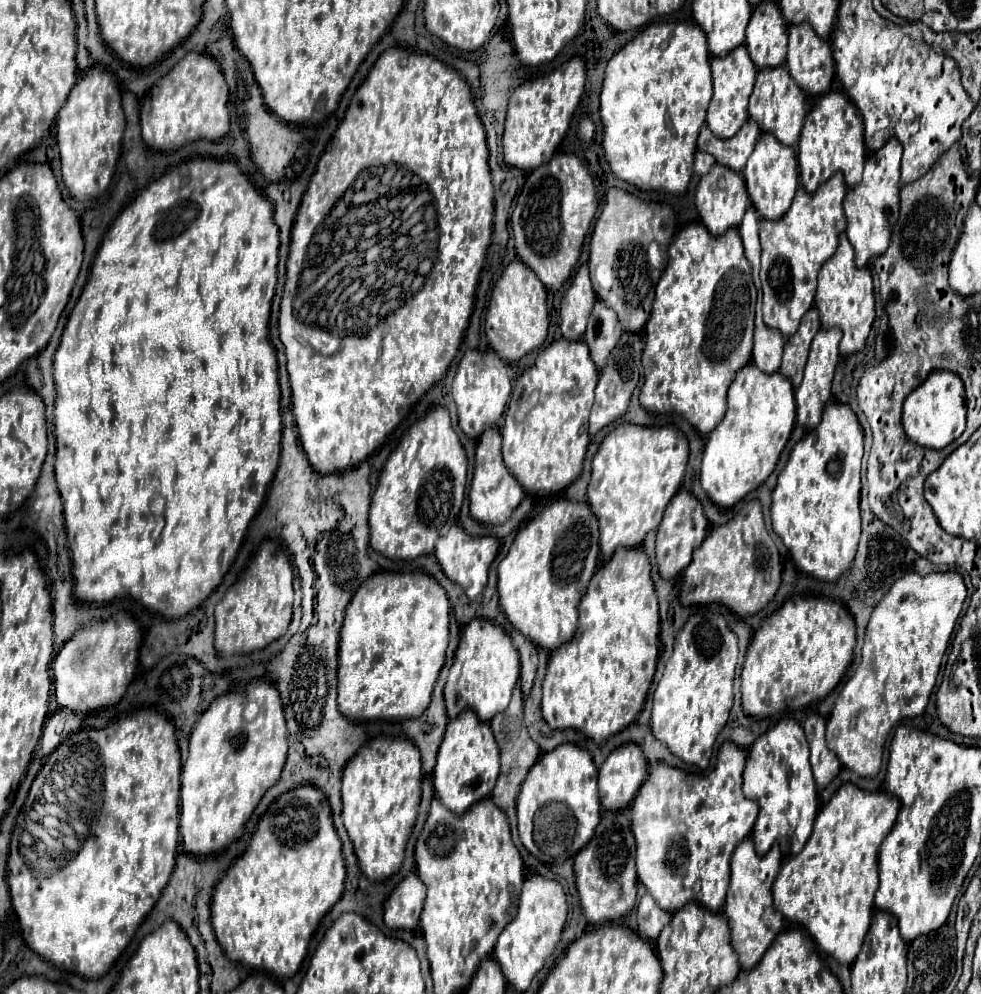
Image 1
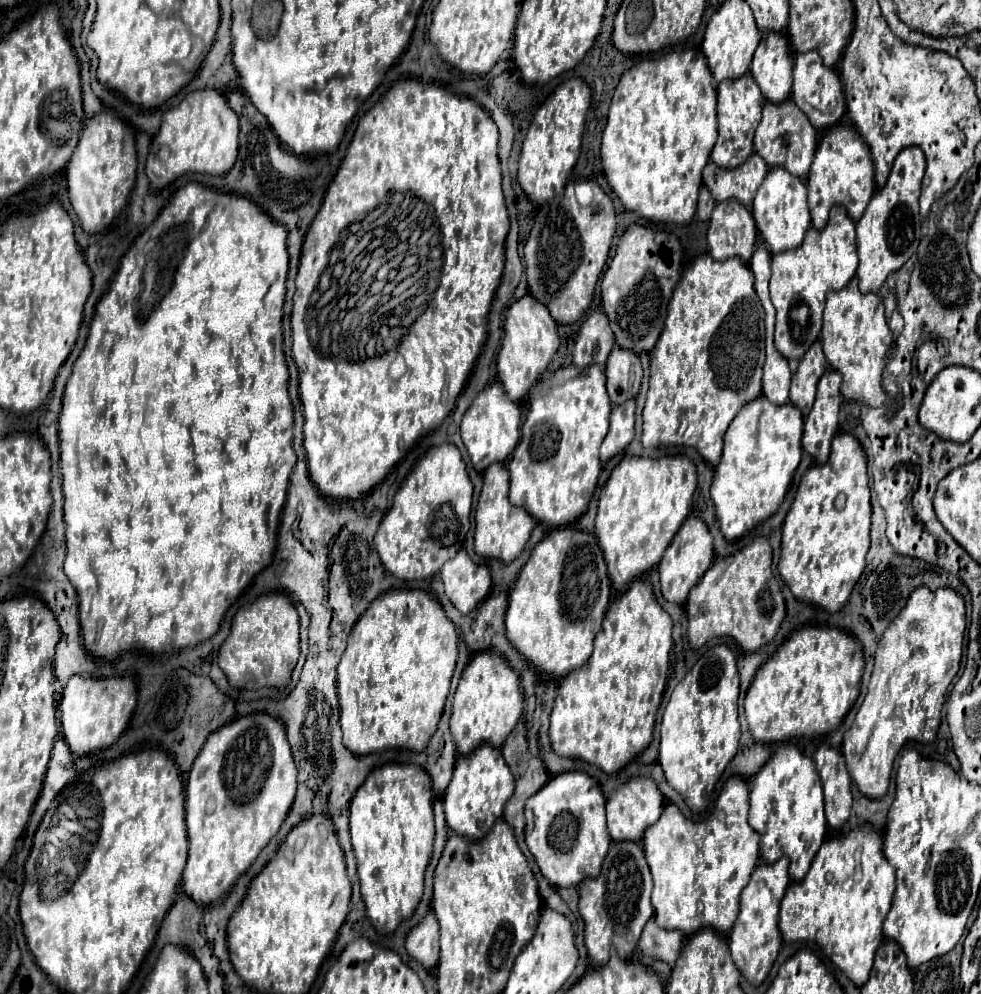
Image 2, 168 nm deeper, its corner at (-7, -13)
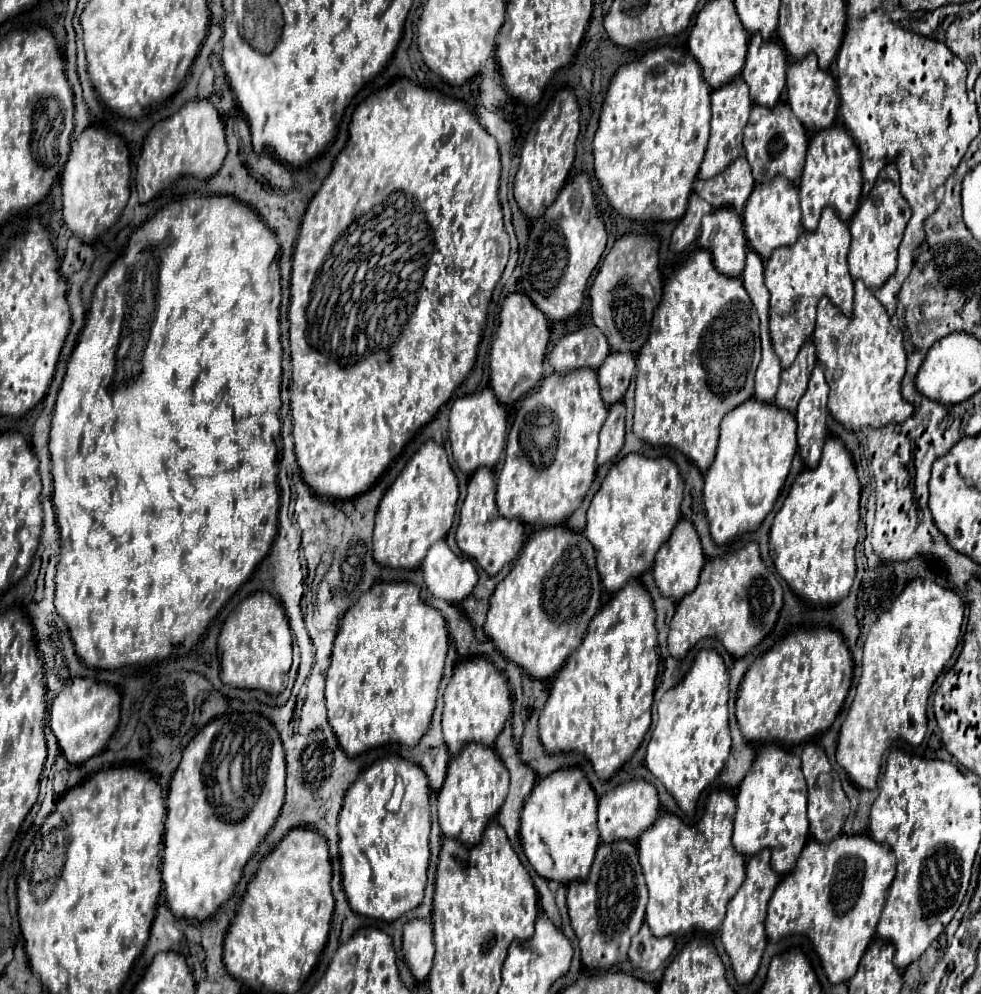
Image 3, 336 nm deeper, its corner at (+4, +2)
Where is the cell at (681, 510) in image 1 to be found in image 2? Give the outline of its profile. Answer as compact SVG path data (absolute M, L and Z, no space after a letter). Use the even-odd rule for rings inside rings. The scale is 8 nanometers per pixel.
M688 516L688 520L682 524L682 528L676 532L674 540L666 548L664 558L660 560L660 566L658 566L664 598L674 604L684 604L690 588L698 582L700 576L704 576L704 572L712 566L712 562L714 562L714 544L712 544L708 526L704 524L702 518Z

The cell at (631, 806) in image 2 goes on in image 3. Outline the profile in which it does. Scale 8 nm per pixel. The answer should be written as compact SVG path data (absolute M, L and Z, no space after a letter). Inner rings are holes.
M643 779L627 781L599 799L599 823L597 823L597 827L599 827L601 843L615 843L615 841L623 841L623 839L635 843L639 839L639 835L643 831L647 831L657 821L657 815L659 815L657 789Z

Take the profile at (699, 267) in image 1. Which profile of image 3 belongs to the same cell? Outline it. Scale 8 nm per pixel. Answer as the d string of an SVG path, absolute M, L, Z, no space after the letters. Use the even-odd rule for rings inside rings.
M697 251L689 257L689 261L675 273L673 279L667 281L665 285L665 295L663 301L659 303L659 307L655 309L653 315L653 323L651 323L651 333L649 339L645 341L645 345L641 347L639 355L637 355L637 389L635 389L635 415L633 415L633 433L649 443L649 445L669 445L679 449L683 455L687 455L701 473L705 473L711 467L711 461L715 459L717 453L717 439L719 439L719 423L721 419L727 415L727 411L733 411L735 407L739 407L741 403L745 403L747 399L753 397L753 377L755 377L755 369L761 361L761 343L759 343L759 317L757 311L747 295L747 291L743 289L741 279L733 279L733 277L725 277L719 275L711 263L711 255L707 251Z

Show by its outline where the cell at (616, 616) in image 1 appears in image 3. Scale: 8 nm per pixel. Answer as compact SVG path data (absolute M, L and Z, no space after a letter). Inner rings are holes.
M631 579L629 585L591 619L583 643L557 673L551 695L539 719L539 735L545 751L549 755L569 751L583 753L591 761L599 779L611 779L615 771L619 771L623 763L635 755L651 725L651 703L657 687L657 673L659 657L653 601L641 583Z

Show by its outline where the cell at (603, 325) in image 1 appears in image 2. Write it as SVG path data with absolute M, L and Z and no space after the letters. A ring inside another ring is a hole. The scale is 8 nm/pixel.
M612 348L606 360L606 388L612 404L634 398L642 384L640 358L624 348Z

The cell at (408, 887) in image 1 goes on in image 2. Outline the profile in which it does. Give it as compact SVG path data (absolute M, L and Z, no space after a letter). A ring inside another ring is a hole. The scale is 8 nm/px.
M426 912L426 916L406 934L406 952L416 958L424 968L434 968L438 964L438 920L434 912Z

